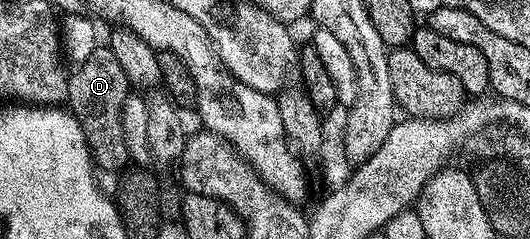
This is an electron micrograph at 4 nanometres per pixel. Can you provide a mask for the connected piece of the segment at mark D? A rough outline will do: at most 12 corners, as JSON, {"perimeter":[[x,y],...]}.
{"perimeter":[[108,45],[66,82],[95,166],[130,163],[122,109],[132,81]]}

